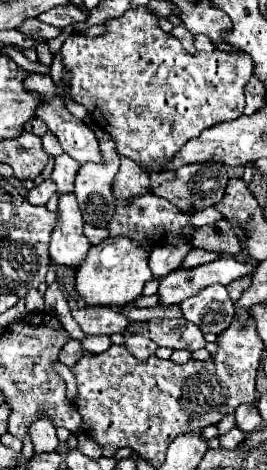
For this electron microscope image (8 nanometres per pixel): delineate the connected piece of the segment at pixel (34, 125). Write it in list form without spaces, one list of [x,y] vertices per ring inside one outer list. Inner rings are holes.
[[[32,117],[32,119],[24,125],[24,131],[30,131],[30,133],[34,133],[34,135],[42,137],[42,135],[48,131],[48,127],[44,127],[44,121],[42,121],[42,119]]]

